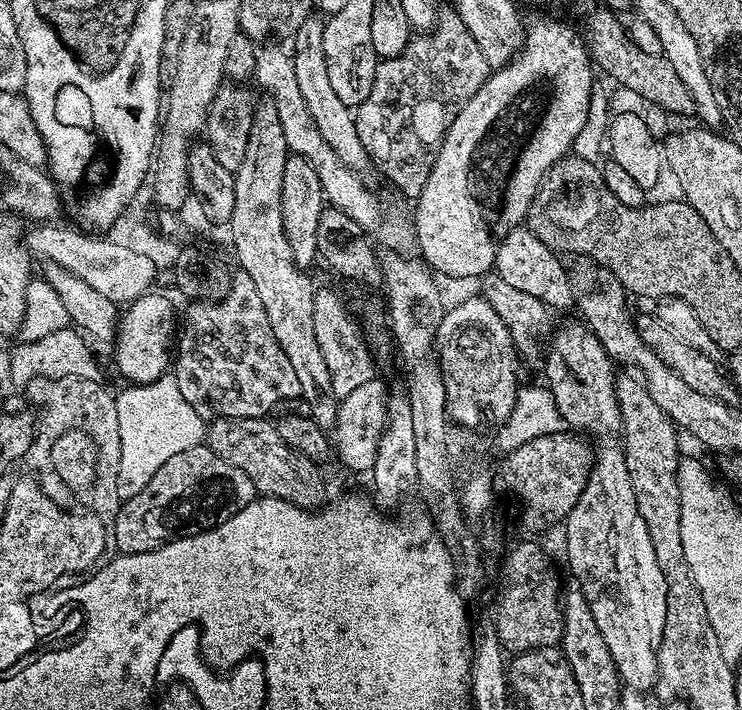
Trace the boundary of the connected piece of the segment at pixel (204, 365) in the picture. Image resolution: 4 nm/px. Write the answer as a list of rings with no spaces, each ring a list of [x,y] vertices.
[[[237,269],[232,275],[230,288],[221,300],[195,299],[180,318],[177,331],[176,351],[172,364],[172,375],[188,404],[205,422],[213,419],[261,418],[275,404],[283,400],[296,400],[300,395],[300,383],[295,376],[286,353],[278,346],[274,330],[270,330],[270,318],[266,318],[262,298],[255,283],[245,271]]]

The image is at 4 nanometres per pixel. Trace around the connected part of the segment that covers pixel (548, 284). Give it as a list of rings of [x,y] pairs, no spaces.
[[[511,228],[496,246],[494,272],[502,278],[502,282],[522,290],[522,294],[530,294],[533,298],[538,298],[543,304],[548,305],[549,309],[571,309],[573,303],[568,268],[560,260],[563,259],[557,253],[551,252],[532,232]]]

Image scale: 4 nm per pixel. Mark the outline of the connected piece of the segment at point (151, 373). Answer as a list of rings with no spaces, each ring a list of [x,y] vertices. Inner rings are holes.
[[[149,290],[132,301],[123,309],[118,320],[118,327],[114,337],[116,344],[116,364],[120,367],[120,372],[125,376],[126,381],[133,385],[153,383],[160,376],[165,375],[170,368],[170,357],[174,352],[174,333],[178,328],[178,312],[172,309],[172,304],[157,290]]]

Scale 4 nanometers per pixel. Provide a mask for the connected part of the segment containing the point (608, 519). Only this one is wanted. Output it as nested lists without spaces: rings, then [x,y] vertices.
[[[604,436],[594,444],[595,460],[590,470],[589,480],[581,497],[563,521],[564,548],[568,551],[568,568],[572,571],[575,587],[586,598],[594,623],[606,641],[606,647],[614,658],[624,688],[647,693],[651,684],[657,683],[656,650],[664,629],[664,579],[662,570],[654,558],[654,548],[650,546],[650,534],[646,534],[646,524],[638,514],[634,490],[630,486],[630,474],[624,462],[621,441],[612,436]]]

